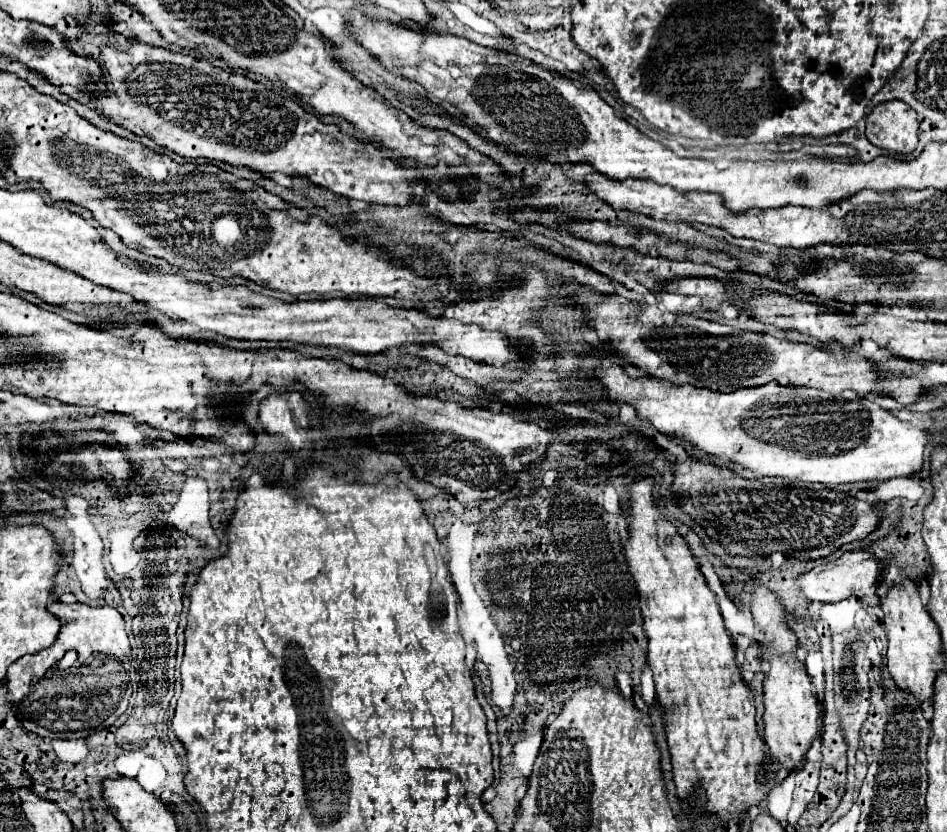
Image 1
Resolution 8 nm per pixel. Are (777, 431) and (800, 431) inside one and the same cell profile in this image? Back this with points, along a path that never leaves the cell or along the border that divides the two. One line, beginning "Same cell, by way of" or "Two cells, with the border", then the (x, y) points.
Same cell, by way of (789, 430)

